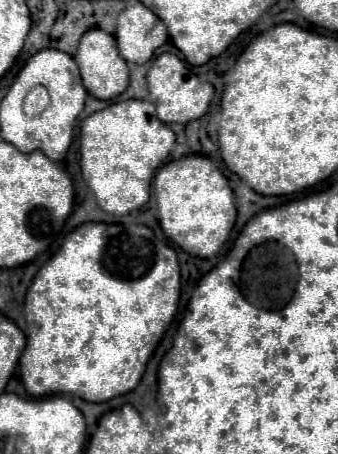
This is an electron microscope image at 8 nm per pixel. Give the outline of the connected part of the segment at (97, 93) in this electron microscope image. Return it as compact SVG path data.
M91 28L91 30L87 30L83 34L83 38L79 42L79 48L77 48L75 56L73 56L73 60L79 64L81 78L83 78L83 86L95 98L109 100L109 98L121 94L127 88L127 84L129 84L127 60L119 54L115 38L109 32L101 30L101 28Z

